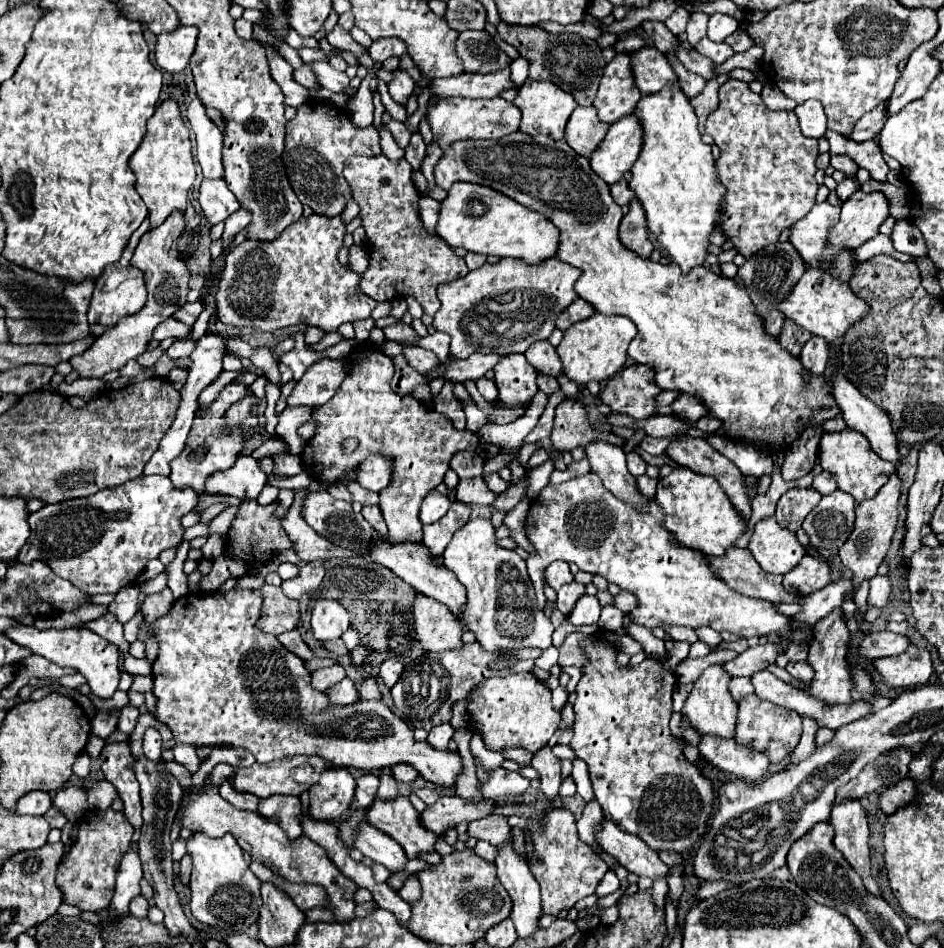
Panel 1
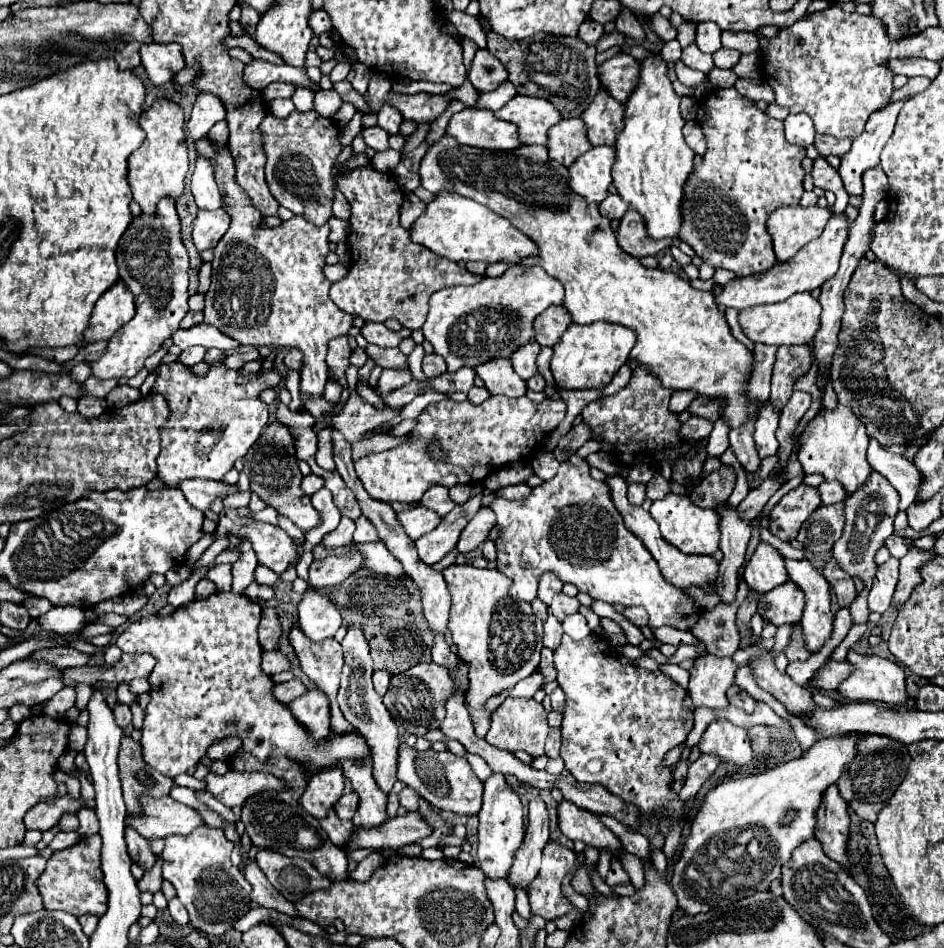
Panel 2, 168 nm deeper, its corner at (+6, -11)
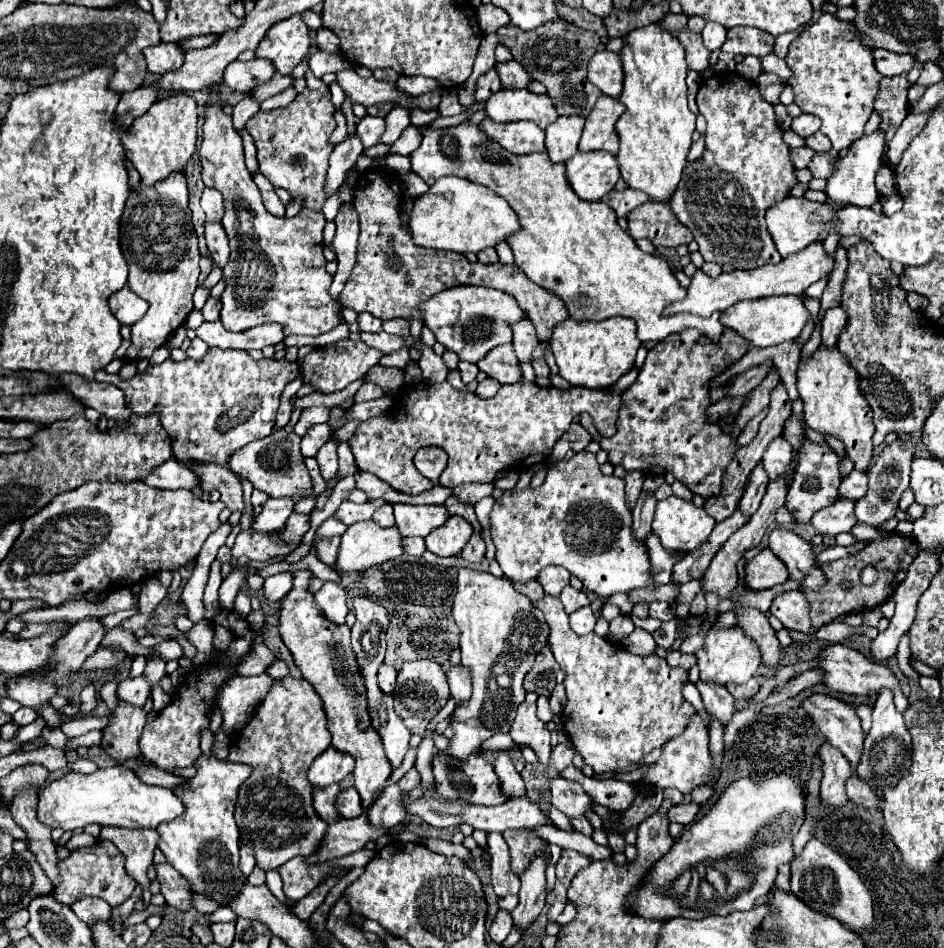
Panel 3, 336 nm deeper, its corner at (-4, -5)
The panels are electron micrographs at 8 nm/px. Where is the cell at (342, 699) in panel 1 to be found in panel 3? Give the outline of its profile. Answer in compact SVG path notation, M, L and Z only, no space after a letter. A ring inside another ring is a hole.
M279 678L271 686L271 692L267 692L263 704L255 710L255 716L243 726L231 740L229 748L229 762L241 762L251 766L251 776L241 784L237 794L237 806L235 806L235 822L241 832L239 842L253 846L255 864L263 868L263 872L277 870L281 864L295 856L309 856L313 854L321 838L327 830L327 824L315 816L313 810L313 796L311 796L311 784L307 780L307 770L311 762L331 746L331 734L327 732L327 718L323 712L323 702L317 696L317 692L299 678Z

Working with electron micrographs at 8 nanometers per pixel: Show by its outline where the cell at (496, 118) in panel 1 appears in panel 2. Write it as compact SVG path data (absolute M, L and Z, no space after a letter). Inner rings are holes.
M465 108L457 114L453 114L447 124L447 136L453 136L457 142L461 142L465 146L487 148L487 150L513 150L513 148L521 146L521 142L517 138L517 126L495 118L495 112L491 112L487 108Z

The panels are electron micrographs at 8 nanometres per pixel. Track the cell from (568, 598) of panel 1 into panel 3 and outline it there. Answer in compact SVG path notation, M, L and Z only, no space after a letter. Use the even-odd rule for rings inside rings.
M565 586L559 598L561 598L567 614L571 614L571 612L575 612L575 610L579 610L579 608L583 608L583 606L589 604L587 594L583 590L575 590L573 586Z

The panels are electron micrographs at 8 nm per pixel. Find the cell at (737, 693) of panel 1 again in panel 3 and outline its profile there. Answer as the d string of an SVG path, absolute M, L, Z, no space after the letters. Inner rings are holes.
M751 678L749 682L745 682L745 684L735 684L735 682L731 682L731 684L725 684L725 688L731 692L731 696L735 696L735 698L751 698L751 696L755 696L757 692L759 692L759 682L757 682L757 678Z

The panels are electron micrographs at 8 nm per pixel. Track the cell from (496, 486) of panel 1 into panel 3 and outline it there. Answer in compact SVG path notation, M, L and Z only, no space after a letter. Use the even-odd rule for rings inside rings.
M583 450L569 460L561 460L549 466L547 478L539 488L507 490L495 500L489 514L489 532L495 542L495 560L509 580L529 582L551 564L563 566L583 582L583 588L609 598L617 592L629 592L653 584L649 574L649 554L645 544L637 542L631 532L631 512L625 506L625 480L615 476L603 476L595 454Z

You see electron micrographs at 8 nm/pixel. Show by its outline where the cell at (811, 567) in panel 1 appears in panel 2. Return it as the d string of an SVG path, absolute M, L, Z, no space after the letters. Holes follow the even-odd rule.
M785 582L771 592L763 594L761 602L757 604L757 612L763 618L769 618L775 626L797 622L803 614L805 594L793 586L793 582Z

